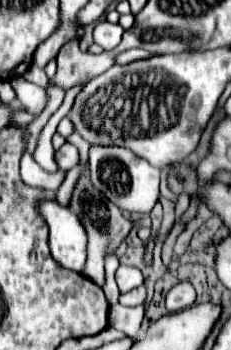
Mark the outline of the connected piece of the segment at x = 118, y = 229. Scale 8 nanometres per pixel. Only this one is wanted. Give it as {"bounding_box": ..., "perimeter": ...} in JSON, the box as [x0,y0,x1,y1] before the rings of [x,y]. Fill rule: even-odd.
{"bounding_box":[70,171,132,287],"perimeter":[[[88,171],[82,175],[82,179],[78,181],[78,185],[74,189],[70,211],[74,215],[78,215],[78,219],[82,221],[82,225],[86,227],[86,233],[88,233],[88,263],[86,263],[84,275],[102,287],[104,281],[106,281],[104,255],[116,251],[116,247],[126,239],[132,223],[122,217],[122,211],[118,211],[118,207],[114,207],[114,203],[106,201],[100,191],[94,191],[94,187],[90,187]]]}

